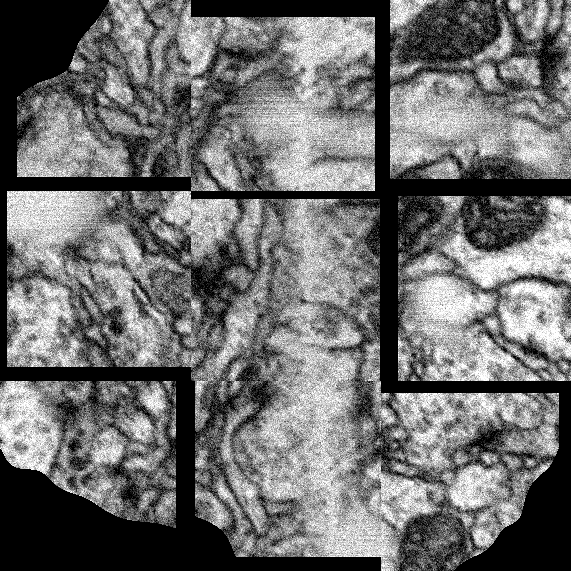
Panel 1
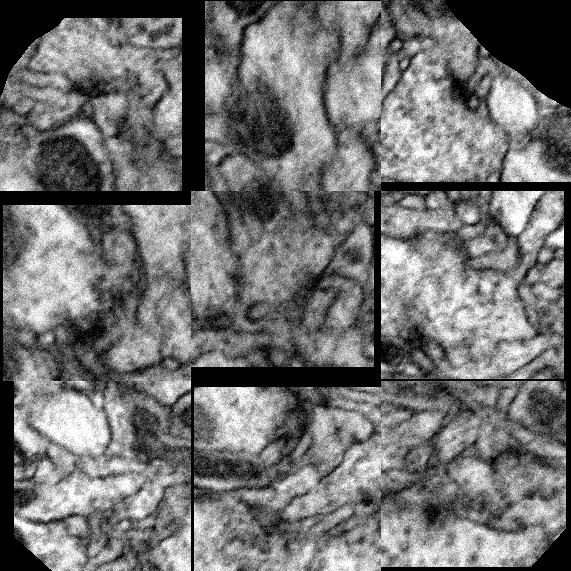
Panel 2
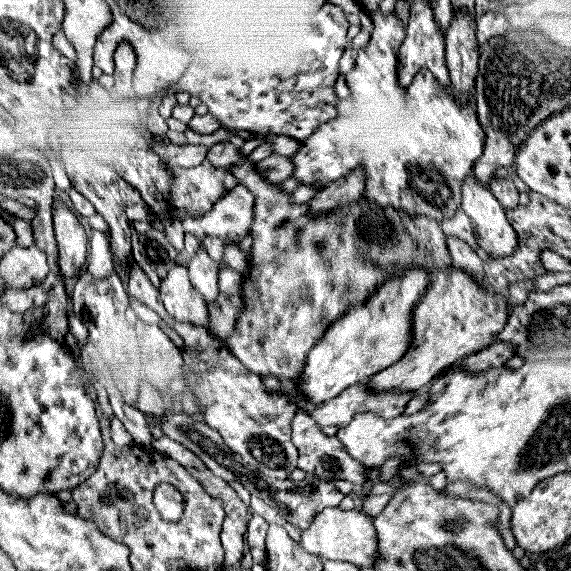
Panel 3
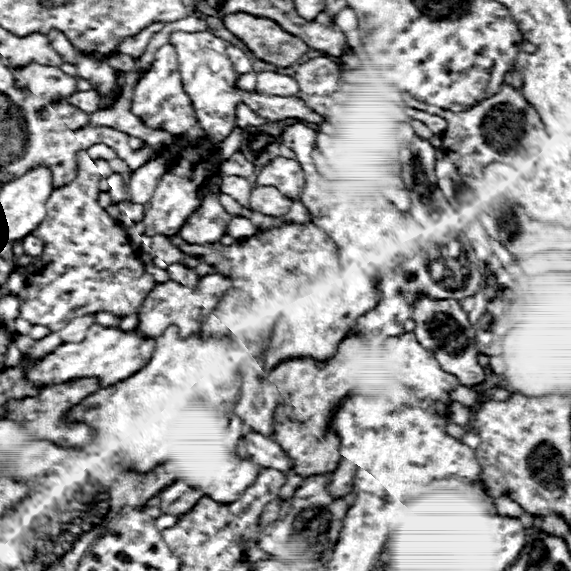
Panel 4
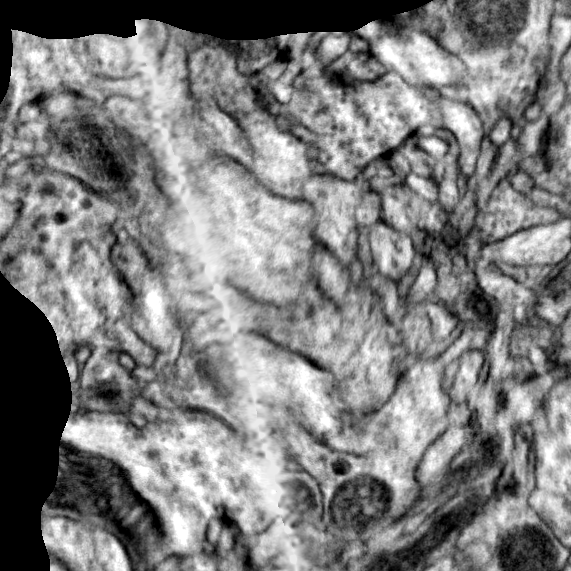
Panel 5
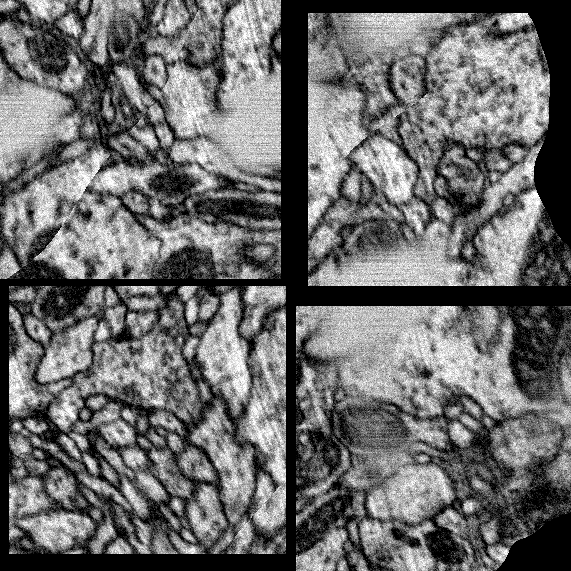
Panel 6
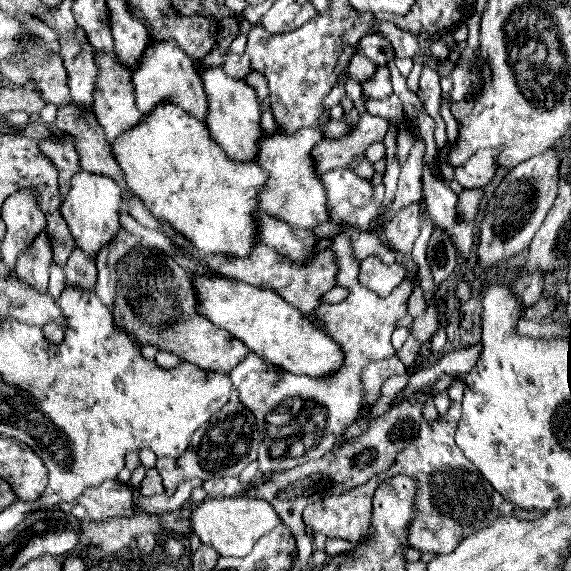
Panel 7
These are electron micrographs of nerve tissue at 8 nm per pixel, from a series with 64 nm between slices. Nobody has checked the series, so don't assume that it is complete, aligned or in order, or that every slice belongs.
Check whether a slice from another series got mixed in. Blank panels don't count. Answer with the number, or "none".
none

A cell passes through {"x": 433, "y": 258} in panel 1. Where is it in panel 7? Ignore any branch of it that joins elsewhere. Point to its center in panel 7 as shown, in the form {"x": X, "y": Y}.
{"x": 295, "y": 242}

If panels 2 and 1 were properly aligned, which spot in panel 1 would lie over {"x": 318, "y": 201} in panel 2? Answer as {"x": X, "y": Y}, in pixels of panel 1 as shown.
{"x": 403, "y": 292}

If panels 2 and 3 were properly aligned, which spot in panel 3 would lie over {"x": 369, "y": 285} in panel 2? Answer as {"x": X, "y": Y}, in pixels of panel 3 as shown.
{"x": 201, "y": 230}

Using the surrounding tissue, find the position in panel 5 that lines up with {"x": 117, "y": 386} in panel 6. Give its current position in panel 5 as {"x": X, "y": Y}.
{"x": 401, "y": 122}

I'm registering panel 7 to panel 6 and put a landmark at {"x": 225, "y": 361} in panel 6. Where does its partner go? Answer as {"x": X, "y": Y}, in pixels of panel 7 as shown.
{"x": 224, "y": 113}

